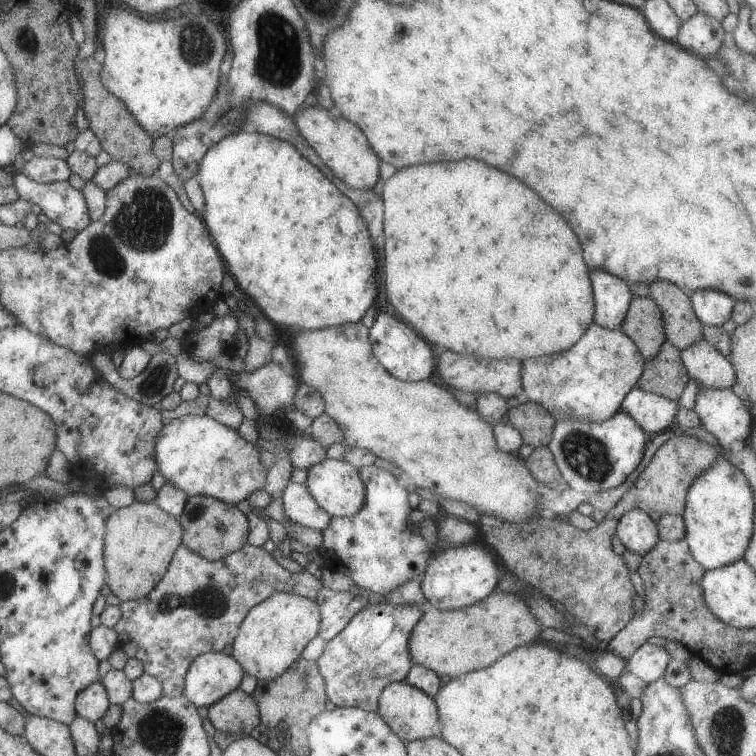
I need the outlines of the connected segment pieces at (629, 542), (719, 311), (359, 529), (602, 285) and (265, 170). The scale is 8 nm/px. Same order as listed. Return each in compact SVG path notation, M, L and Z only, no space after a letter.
M640 509L625 512L617 524L616 532L627 550L632 550L642 557L661 540L657 523Z
M712 289L691 292L689 297L700 322L711 327L722 327L728 322L736 302L734 297Z
M375 465L362 467L358 470L360 471L363 484L366 487L365 503L363 504L362 508L352 517L331 517L328 526L325 526L324 530L322 531L323 542L321 548L324 548L324 552L328 552L328 554L330 554L330 556L326 556L326 558L330 558L330 560L336 564L336 566L334 566L336 570L338 570L338 568L345 568L345 570L348 570L348 572L345 571L344 574L350 574L349 577L355 582L356 588L367 588L368 590L371 590L371 592L376 592L376 594L382 594L382 596L386 597L387 594L391 593L397 586L403 585L408 581L419 580L420 576L426 572L428 563L432 556L434 556L435 548L422 535L414 534L412 530L410 530L410 526L412 527L414 524L408 522L408 516L410 516L410 512L412 512L413 509L408 501L409 492L406 483L403 482L404 479L397 478L384 469L376 467Z
M589 272L595 302L594 323L607 329L618 329L627 317L633 294L629 283L609 272Z
M244 130L225 136L214 144L214 146L211 146L206 151L204 158L199 162L198 180L205 196L205 212L202 213L201 217L214 239L215 245L221 254L221 258L223 259L227 270L229 270L230 274L236 278L237 286L240 287L244 293L248 294L254 302L256 302L257 306L261 308L264 316L267 317L272 324L282 324L282 326L290 326L297 330L304 329L313 331L340 326L344 323L360 323L364 314L368 312L368 308L374 304L376 294L378 294L378 290L376 290L376 270L378 270L378 261L376 260L376 254L374 254L373 238L370 236L367 224L354 202L352 202L352 200L350 200L350 198L348 198L319 168L316 168L316 166L314 166L314 164L312 164L291 142L283 141L270 135L252 133Z

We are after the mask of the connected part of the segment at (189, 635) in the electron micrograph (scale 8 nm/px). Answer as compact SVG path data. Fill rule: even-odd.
M246 543L240 550L222 560L209 561L182 544L174 553L166 574L151 593L119 604L121 617L113 629L118 633L118 648L130 659L138 659L143 664L144 672L161 682L164 695L176 698L184 695L185 676L192 661L204 653L222 651L224 646L233 644L242 621L253 606L275 592L290 593L316 601L322 587L322 581L308 571L293 573L280 566L262 547Z

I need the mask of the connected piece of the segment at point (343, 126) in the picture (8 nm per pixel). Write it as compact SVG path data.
M319 104L308 105L294 119L305 141L342 182L353 189L372 189L378 182L381 160L358 125L352 124L336 111L330 111Z

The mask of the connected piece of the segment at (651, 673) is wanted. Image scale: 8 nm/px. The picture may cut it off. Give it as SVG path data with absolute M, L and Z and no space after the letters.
M646 642L627 659L627 670L650 684L665 676L670 658L664 647Z

